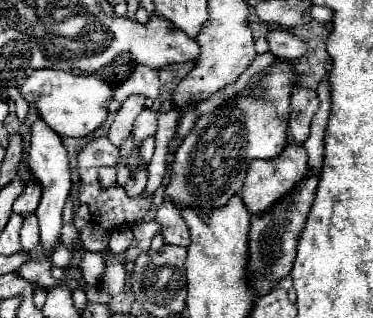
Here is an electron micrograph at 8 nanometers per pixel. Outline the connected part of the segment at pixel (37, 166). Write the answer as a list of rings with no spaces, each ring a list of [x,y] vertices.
[[[39,118],[31,126],[31,152],[29,152],[29,166],[33,176],[41,182],[43,186],[43,198],[37,208],[37,218],[39,218],[39,228],[41,228],[41,244],[45,250],[49,250],[57,238],[61,236],[61,210],[63,204],[69,196],[71,190],[71,170],[69,170],[69,156],[67,150],[61,142],[61,138]]]

